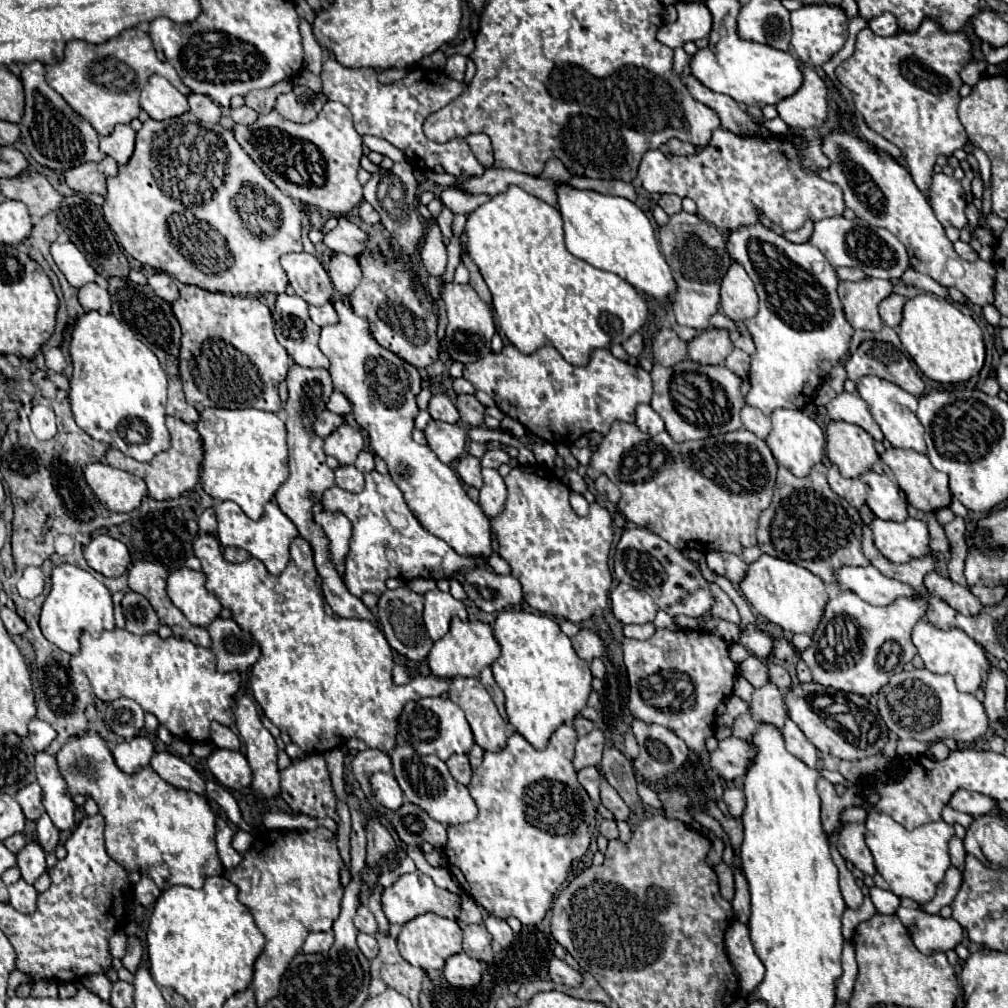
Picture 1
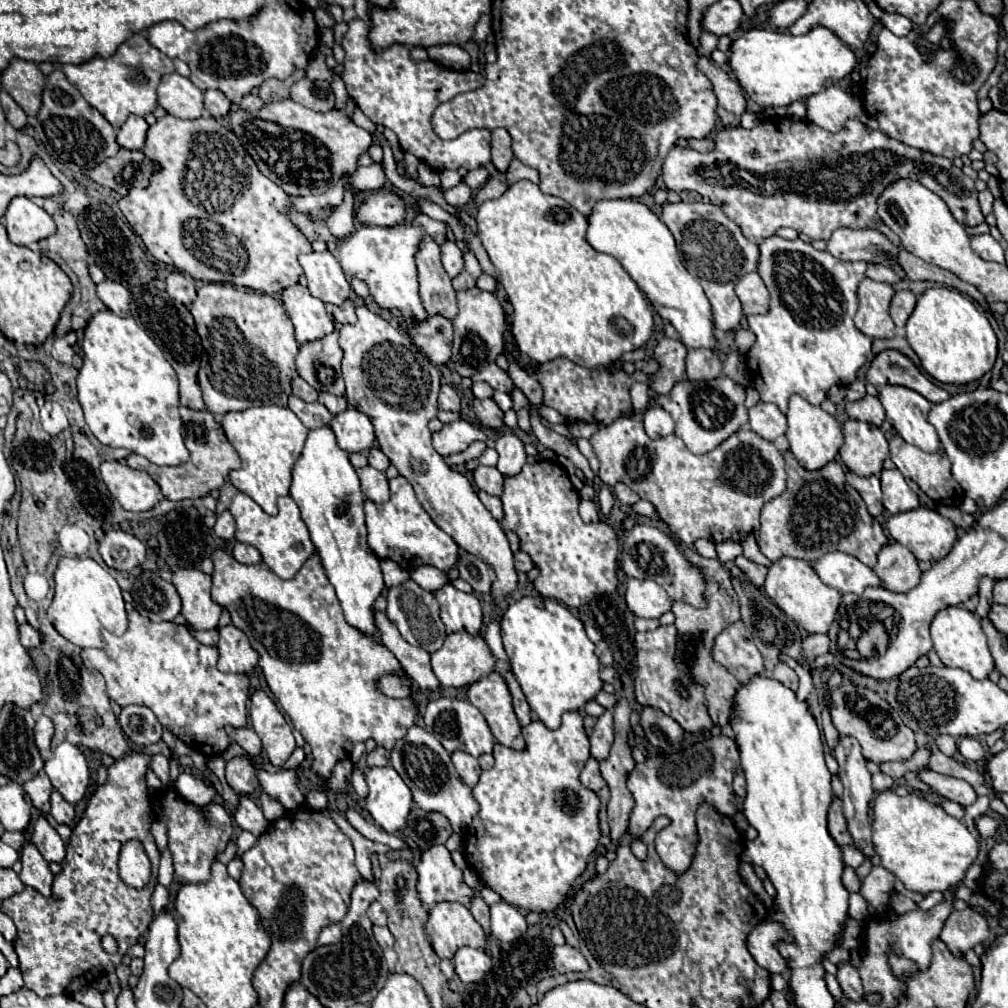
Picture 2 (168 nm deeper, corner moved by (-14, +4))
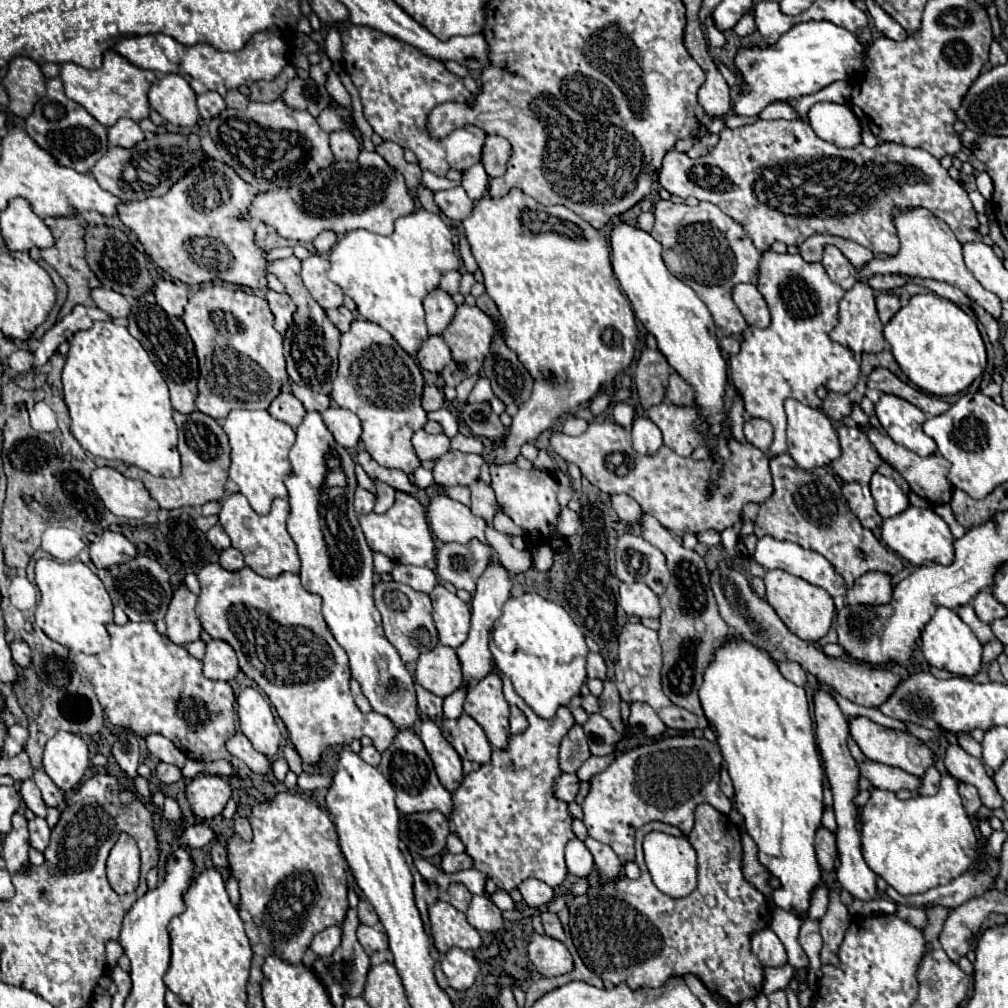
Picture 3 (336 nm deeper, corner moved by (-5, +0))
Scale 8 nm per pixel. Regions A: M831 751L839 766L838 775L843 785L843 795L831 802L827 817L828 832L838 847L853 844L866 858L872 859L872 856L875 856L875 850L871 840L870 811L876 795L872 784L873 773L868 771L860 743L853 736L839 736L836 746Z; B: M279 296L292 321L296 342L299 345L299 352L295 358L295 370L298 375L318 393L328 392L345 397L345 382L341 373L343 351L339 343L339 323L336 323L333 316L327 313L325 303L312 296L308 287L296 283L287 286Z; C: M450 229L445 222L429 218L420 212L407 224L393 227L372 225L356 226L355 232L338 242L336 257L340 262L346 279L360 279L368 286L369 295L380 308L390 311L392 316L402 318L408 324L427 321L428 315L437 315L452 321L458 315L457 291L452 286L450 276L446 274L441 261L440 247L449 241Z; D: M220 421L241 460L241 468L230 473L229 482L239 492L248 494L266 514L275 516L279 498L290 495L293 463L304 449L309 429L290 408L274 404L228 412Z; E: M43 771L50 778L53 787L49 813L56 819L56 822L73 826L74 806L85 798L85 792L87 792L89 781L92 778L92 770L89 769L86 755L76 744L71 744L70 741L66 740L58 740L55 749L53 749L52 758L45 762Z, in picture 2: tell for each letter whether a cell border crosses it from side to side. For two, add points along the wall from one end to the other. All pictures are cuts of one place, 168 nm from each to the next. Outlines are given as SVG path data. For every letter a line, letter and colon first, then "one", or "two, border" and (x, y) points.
A: two, border (841, 798), (841, 812), (845, 818), (847, 831), (853, 843)
B: two, border (328, 314), (327, 316), (332, 323), (332, 330), (299, 345)
C: two, border (439, 247), (426, 238), (418, 246), (414, 256), (419, 298), (429, 314)
D: one
E: two, border (53, 789), (67, 801), (75, 804)

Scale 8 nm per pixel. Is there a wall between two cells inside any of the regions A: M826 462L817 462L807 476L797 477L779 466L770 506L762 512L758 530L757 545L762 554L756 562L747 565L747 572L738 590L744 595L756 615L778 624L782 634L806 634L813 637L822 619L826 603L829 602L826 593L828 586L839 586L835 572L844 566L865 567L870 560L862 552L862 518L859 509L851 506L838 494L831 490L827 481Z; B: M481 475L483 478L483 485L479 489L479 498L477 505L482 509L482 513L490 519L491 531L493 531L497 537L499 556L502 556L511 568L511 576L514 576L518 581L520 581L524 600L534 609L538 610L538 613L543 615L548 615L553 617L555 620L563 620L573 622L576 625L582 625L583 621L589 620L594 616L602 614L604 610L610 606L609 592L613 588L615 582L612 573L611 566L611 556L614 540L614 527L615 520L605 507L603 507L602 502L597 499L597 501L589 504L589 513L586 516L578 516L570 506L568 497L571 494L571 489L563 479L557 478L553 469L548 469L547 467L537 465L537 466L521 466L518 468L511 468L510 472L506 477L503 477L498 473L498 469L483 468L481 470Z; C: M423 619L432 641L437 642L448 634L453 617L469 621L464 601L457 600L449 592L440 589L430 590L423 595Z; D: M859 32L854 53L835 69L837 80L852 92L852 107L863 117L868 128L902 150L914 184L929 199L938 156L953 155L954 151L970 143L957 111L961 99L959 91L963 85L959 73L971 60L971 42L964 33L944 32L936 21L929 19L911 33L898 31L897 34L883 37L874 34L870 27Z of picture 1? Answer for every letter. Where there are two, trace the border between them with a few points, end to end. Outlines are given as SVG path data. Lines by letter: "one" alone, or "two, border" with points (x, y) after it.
A: two, border (763, 553), (765, 552), (772, 556), (797, 563), (814, 573), (825, 584)
B: two, border (503, 477), (506, 488), (503, 510), (495, 518), (490, 519)
C: one
D: one

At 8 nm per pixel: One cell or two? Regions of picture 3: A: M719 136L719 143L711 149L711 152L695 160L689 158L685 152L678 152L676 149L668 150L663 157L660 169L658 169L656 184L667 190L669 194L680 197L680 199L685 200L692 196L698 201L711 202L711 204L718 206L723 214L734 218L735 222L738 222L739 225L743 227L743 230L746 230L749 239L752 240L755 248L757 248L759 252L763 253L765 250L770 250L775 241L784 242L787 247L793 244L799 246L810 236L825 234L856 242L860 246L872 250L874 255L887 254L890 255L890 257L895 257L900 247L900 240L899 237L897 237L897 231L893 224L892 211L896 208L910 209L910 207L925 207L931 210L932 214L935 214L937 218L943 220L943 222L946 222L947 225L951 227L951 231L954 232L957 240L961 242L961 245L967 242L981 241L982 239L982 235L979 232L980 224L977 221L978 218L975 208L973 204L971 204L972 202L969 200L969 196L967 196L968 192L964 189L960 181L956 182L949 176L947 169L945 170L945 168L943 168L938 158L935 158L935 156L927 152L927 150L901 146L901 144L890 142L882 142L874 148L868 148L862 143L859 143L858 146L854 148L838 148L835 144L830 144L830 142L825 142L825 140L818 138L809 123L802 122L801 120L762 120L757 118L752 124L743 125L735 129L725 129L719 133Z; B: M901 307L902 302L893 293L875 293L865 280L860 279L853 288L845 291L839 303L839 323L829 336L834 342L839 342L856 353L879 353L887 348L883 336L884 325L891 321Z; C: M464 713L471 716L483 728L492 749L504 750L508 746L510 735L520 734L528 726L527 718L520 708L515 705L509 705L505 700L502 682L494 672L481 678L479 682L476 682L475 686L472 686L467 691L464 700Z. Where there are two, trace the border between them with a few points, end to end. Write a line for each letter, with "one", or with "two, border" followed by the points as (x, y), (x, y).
A: one
B: two, border (876, 293), (876, 312), (883, 325)
C: two, border (510, 705), (508, 715), (510, 734)

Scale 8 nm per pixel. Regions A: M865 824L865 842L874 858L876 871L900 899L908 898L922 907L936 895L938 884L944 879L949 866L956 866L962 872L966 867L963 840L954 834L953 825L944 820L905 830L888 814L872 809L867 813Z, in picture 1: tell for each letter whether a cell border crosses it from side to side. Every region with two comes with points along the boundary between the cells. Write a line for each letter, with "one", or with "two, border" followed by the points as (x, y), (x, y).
A: two, border (954, 834), (947, 843), (949, 862), (951, 864)

